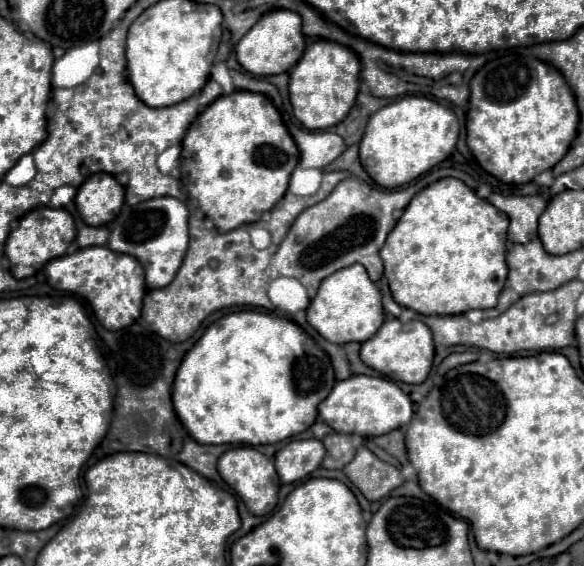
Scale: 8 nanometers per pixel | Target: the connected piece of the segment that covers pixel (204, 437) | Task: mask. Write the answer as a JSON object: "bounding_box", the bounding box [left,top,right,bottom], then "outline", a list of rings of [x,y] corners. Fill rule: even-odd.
{"bounding_box":[173,313,335,443],"outline":[[[229,313],[209,325],[183,357],[173,383],[173,407],[197,443],[279,443],[315,423],[319,403],[335,385],[329,365],[325,351],[297,323],[275,313]]]}

